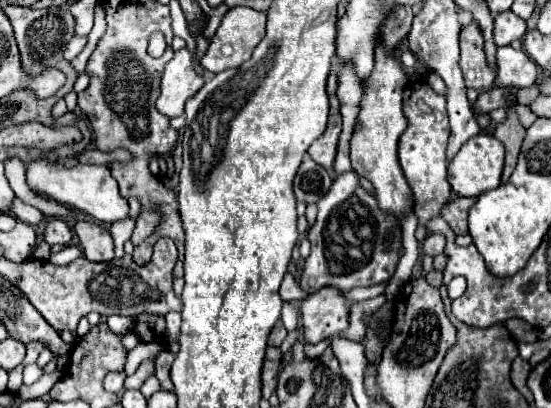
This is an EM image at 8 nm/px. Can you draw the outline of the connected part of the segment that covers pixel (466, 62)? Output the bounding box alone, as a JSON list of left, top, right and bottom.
[460,22,496,92]

